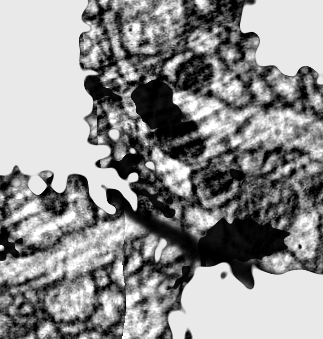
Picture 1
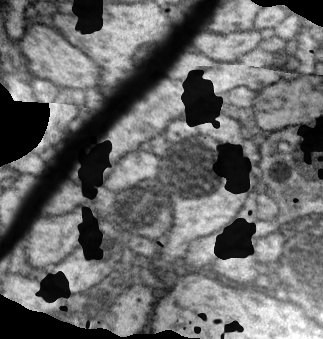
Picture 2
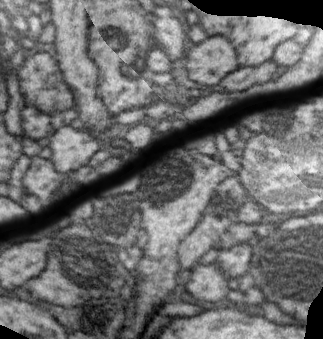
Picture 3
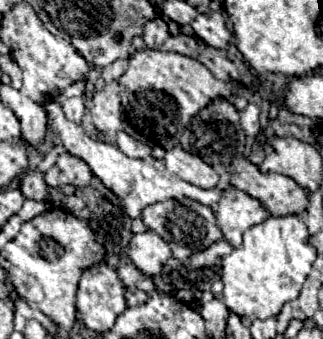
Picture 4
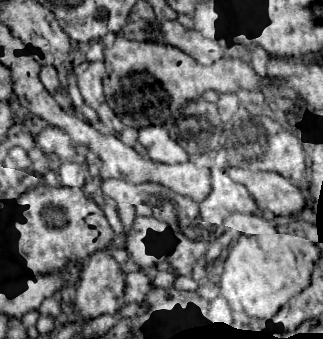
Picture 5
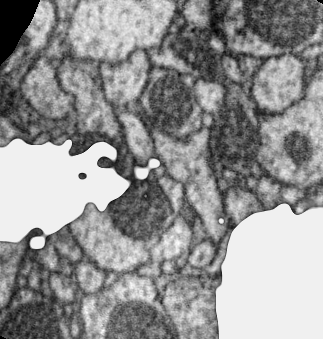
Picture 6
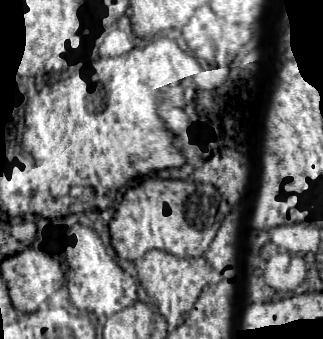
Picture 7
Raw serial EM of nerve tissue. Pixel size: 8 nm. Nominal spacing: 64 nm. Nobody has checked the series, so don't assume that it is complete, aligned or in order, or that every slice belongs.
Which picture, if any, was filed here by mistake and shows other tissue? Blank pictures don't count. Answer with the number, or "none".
7

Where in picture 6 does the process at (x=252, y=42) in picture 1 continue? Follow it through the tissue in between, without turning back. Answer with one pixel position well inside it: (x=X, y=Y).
(x=62, y=287)

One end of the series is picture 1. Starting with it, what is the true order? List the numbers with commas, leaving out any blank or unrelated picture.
1, 3, 5, 2, 4, 6

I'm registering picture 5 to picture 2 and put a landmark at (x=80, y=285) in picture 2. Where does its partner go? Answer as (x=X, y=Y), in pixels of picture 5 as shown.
(x=290, y=146)

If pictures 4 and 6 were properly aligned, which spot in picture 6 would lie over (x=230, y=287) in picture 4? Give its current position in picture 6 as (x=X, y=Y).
(x=164, y=21)

